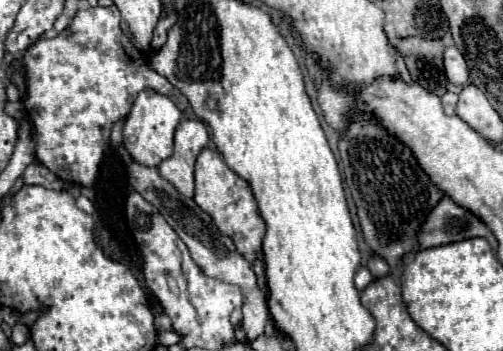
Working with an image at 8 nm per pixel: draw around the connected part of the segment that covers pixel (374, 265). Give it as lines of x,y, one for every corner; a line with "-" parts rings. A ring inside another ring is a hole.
372,257
372,259
368,261
368,269
370,269
372,277
384,277
384,275
388,275
388,271
390,271
388,263
386,263
384,259
378,259
378,257

